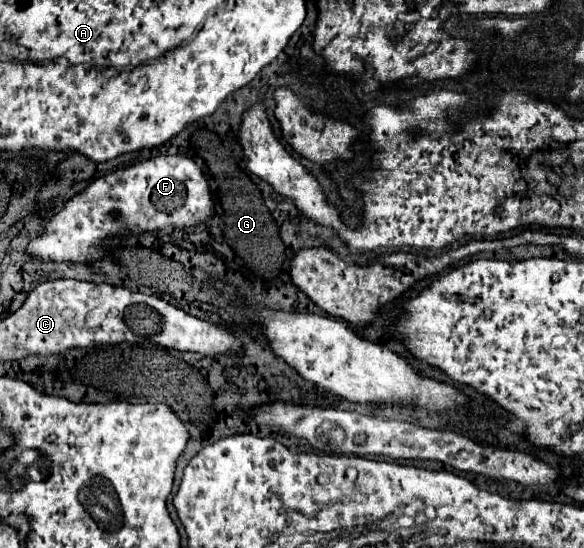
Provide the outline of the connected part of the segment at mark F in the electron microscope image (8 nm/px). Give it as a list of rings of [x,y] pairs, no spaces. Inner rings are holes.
[[[157,155],[150,159],[144,159],[130,164],[115,173],[103,175],[95,179],[83,193],[75,195],[73,199],[63,203],[63,209],[51,217],[41,237],[33,239],[27,245],[27,255],[33,255],[41,261],[81,261],[89,263],[95,259],[103,259],[107,255],[103,241],[105,237],[115,237],[123,231],[129,233],[143,233],[143,231],[159,231],[165,227],[183,229],[189,225],[197,225],[213,215],[213,201],[209,183],[203,177],[201,169],[195,165],[191,157],[185,155]],[[111,213],[119,213],[115,219]]]

